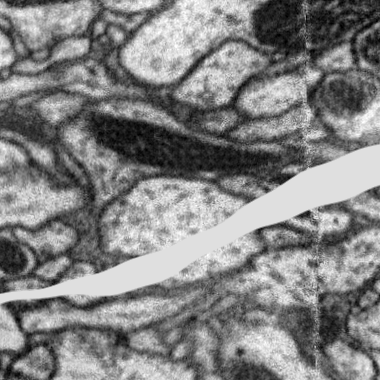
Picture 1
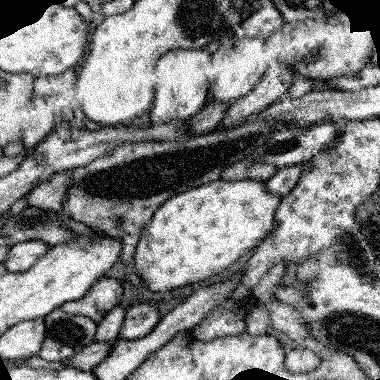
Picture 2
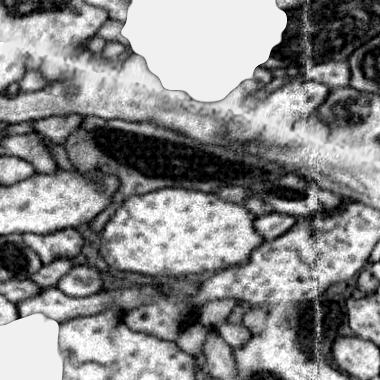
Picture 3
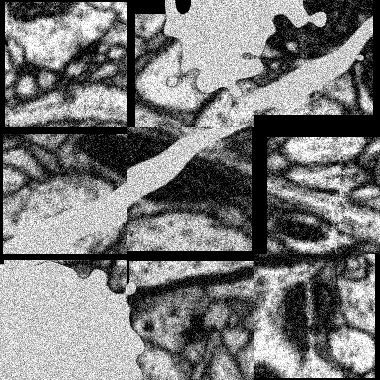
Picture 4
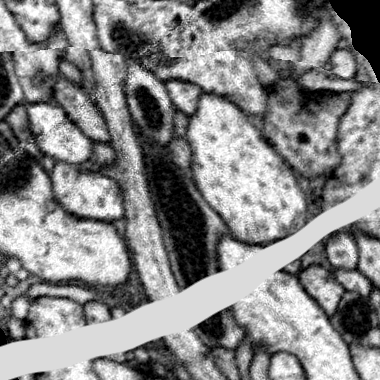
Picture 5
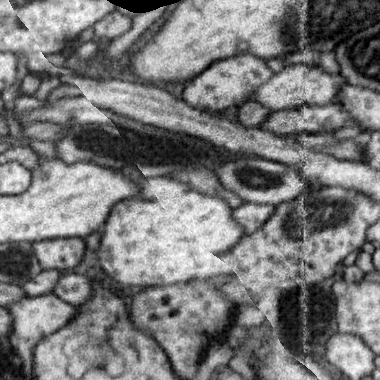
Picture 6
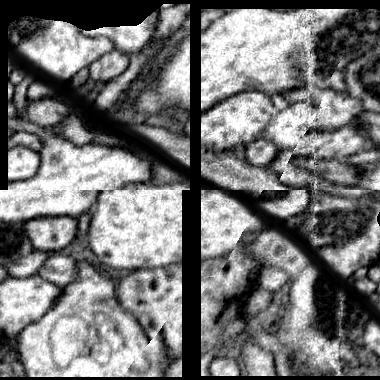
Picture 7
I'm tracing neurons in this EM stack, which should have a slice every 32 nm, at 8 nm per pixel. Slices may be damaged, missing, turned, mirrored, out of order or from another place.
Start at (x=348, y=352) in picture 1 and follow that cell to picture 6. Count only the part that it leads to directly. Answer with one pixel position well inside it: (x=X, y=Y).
(x=351, y=353)

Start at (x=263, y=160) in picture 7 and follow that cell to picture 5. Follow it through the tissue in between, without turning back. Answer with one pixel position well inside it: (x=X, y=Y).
(x=105, y=153)

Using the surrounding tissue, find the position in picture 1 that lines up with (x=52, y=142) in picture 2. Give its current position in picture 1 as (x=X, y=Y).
(x=77, y=67)

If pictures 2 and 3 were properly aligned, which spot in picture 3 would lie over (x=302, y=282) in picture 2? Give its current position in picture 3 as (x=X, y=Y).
(x=245, y=323)

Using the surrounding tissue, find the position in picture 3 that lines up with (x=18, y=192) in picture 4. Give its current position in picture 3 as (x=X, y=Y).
(x=24, y=183)

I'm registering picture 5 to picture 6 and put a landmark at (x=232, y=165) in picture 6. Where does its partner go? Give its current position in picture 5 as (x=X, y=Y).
(x=153, y=140)

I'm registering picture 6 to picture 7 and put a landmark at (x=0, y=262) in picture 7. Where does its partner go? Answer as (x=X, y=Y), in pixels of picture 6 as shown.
(x=10, y=281)

